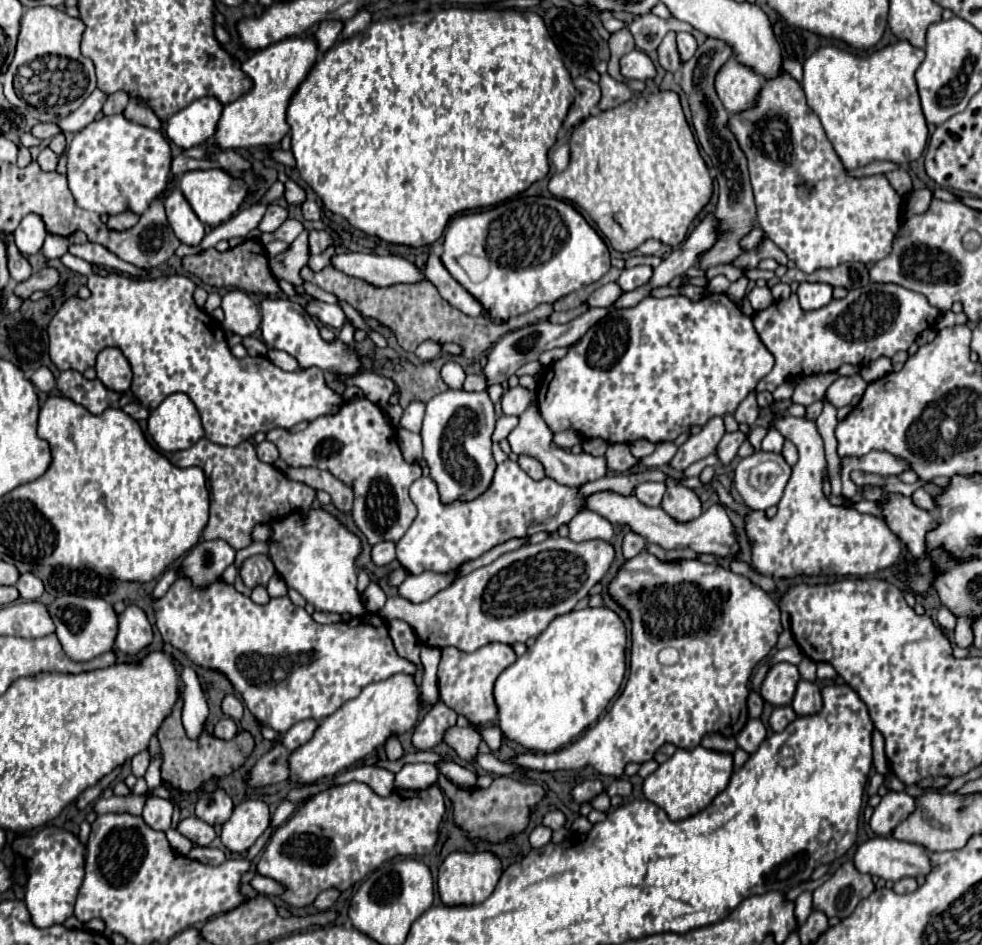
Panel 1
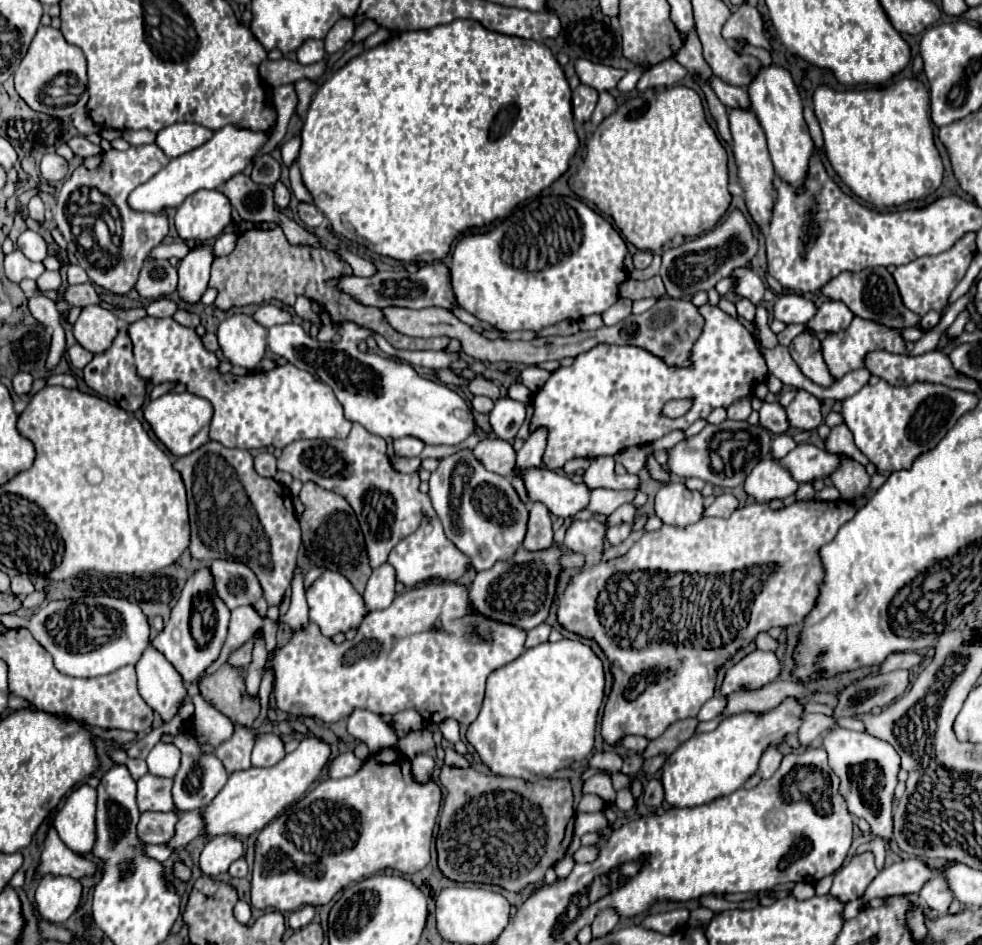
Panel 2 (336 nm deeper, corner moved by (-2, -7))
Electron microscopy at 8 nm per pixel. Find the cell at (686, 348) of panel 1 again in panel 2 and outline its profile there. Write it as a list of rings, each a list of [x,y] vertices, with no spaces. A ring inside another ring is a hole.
[[[702,305],[698,311],[704,317],[704,329],[690,351],[688,367],[670,367],[660,357],[642,347],[602,343],[578,355],[570,367],[558,367],[550,375],[546,385],[532,399],[532,427],[544,427],[548,431],[546,451],[542,459],[548,469],[560,471],[570,459],[576,457],[594,459],[600,455],[616,455],[628,447],[650,445],[676,429],[686,431],[694,421],[706,419],[716,407],[728,409],[734,401],[754,395],[754,387],[766,381],[768,367],[762,353],[756,349],[752,335],[734,317],[714,305]],[[670,399],[692,399],[692,407],[686,415],[678,419],[668,419],[662,415],[662,405]]]

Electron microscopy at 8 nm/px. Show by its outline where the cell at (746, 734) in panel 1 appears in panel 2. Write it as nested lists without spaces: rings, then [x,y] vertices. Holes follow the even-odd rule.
[[[770,745],[766,747],[766,751],[762,753],[762,759],[760,759],[760,765],[758,765],[758,775],[762,779],[768,779],[776,773],[776,769],[780,767],[780,759],[782,759],[782,753],[778,751],[778,747]]]

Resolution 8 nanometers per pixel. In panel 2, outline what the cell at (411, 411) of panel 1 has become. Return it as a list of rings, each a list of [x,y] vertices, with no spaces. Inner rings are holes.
[[[400,437],[394,441],[394,453],[400,457],[418,457],[424,449],[424,443],[416,437]]]

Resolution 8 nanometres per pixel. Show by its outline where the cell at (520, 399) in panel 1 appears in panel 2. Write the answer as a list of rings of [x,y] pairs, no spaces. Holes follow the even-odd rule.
[[[508,397],[496,399],[494,409],[490,411],[490,425],[498,439],[514,441],[524,421],[526,421],[526,403]]]

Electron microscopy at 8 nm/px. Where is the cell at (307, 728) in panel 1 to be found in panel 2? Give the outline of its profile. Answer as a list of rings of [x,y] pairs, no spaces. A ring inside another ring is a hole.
[[[264,733],[258,737],[254,751],[252,751],[252,765],[254,767],[272,767],[280,759],[284,759],[284,741],[276,733]]]

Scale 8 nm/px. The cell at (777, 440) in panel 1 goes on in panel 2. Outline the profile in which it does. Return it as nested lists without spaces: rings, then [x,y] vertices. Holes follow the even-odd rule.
[[[800,443],[796,451],[790,451],[784,459],[780,459],[780,463],[790,469],[798,483],[806,483],[832,475],[842,465],[842,457],[810,443]]]

